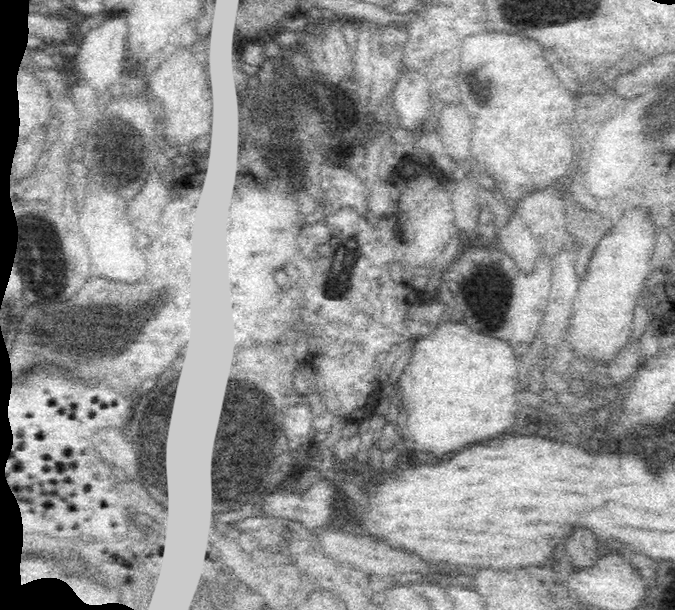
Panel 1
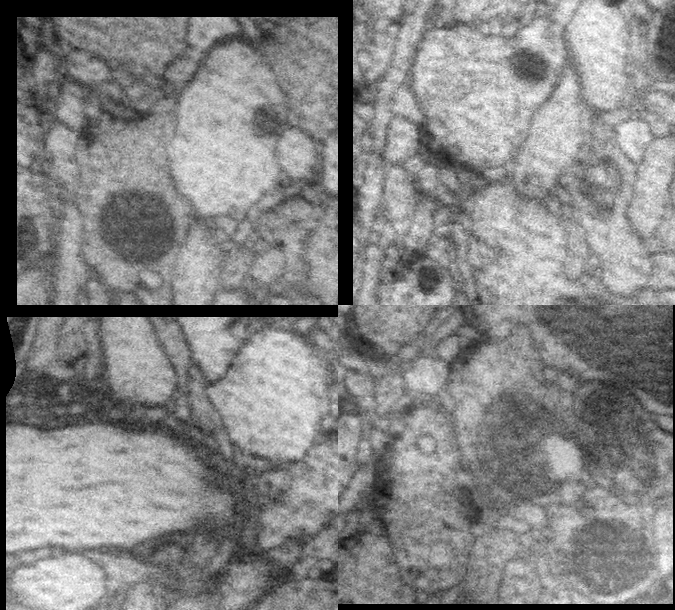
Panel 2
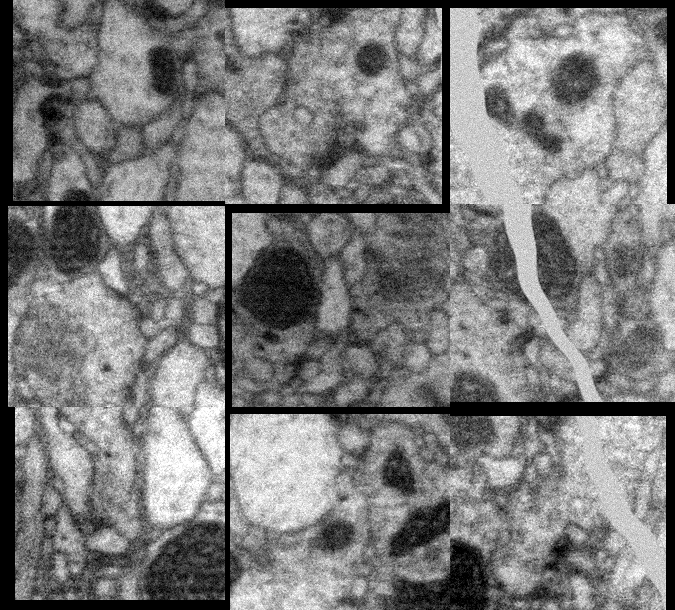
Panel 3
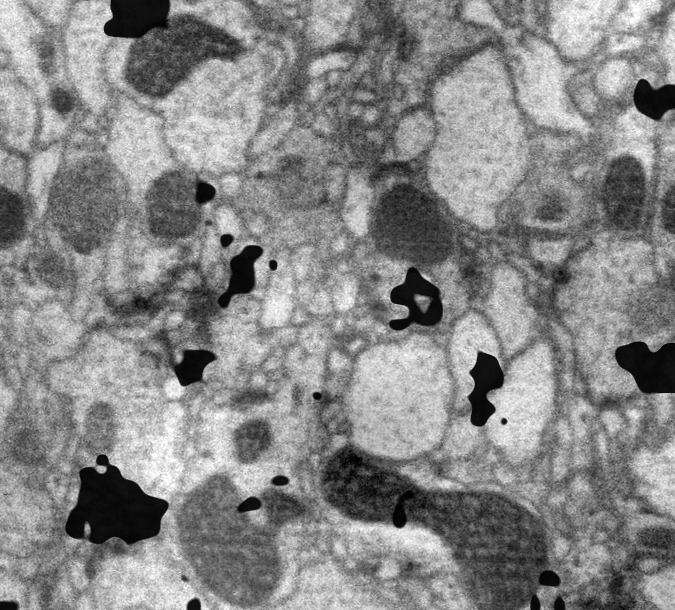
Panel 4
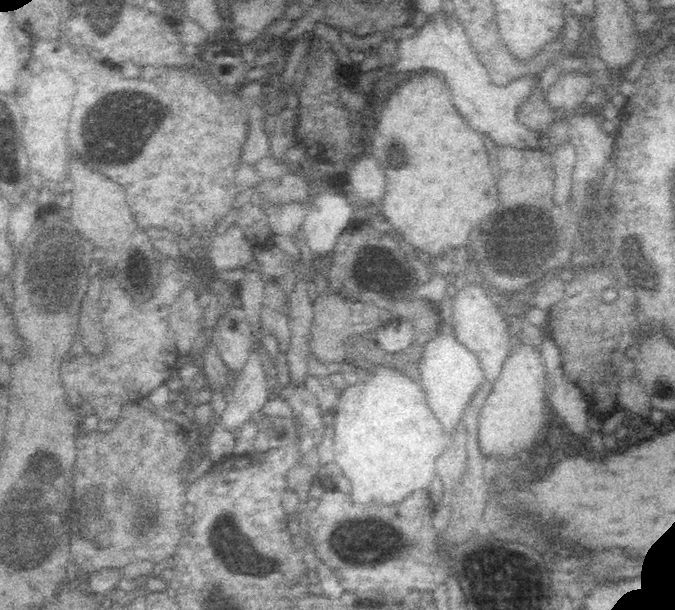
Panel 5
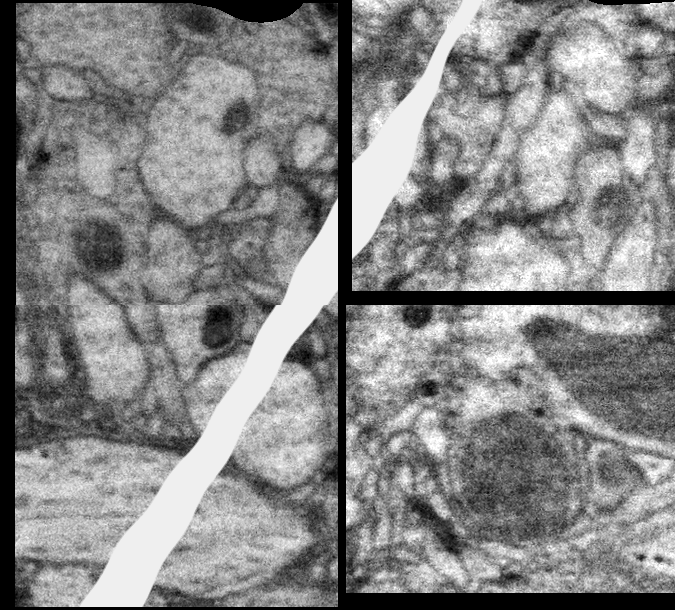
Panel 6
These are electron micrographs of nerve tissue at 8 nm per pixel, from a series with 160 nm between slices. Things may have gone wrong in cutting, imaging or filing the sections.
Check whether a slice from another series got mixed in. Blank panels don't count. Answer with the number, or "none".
none

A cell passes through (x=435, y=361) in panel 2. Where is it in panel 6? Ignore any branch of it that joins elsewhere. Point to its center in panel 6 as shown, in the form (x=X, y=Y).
(x=431, y=436)

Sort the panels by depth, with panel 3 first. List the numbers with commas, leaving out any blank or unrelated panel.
3, 4, 5, 2, 6, 1

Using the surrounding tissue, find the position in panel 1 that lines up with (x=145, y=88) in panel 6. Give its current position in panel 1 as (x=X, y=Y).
(x=582, y=80)

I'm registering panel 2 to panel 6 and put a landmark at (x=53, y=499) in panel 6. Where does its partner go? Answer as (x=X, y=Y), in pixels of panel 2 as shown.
(x=85, y=482)

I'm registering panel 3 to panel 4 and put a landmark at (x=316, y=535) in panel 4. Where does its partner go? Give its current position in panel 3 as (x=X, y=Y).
(x=361, y=590)

